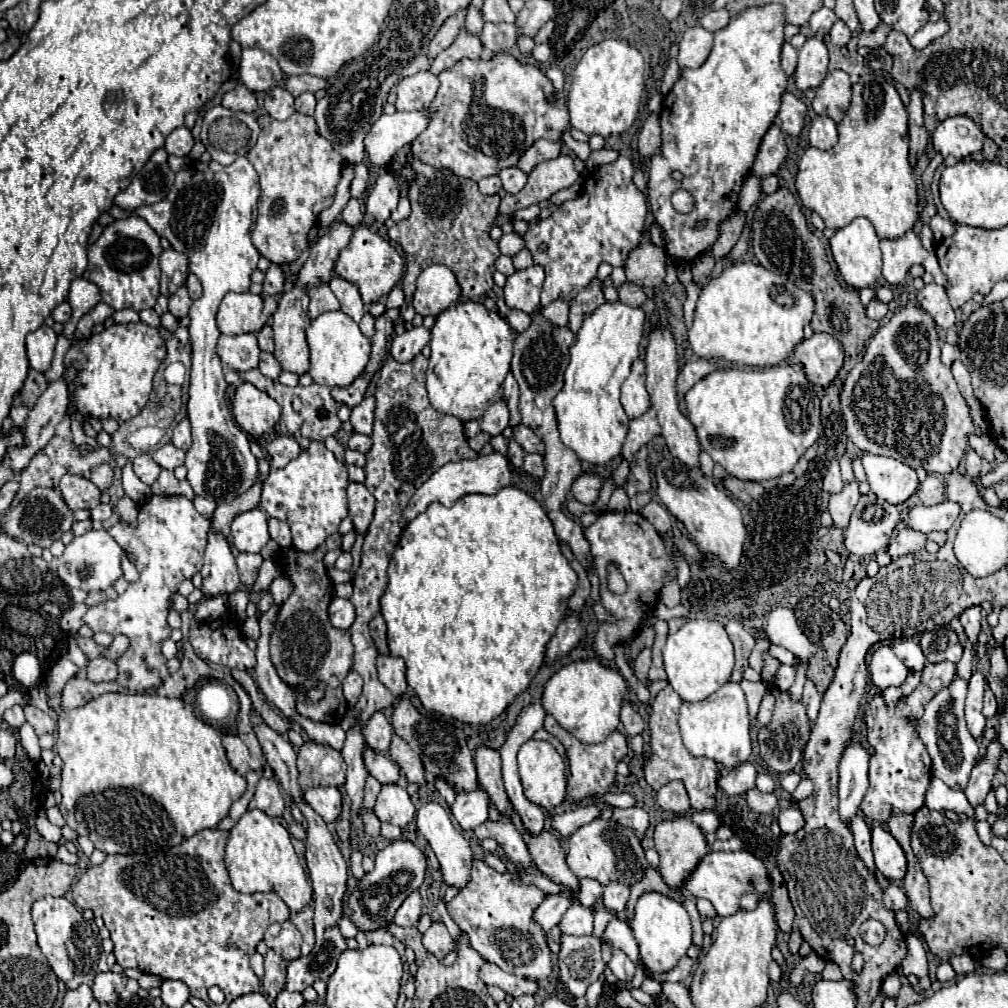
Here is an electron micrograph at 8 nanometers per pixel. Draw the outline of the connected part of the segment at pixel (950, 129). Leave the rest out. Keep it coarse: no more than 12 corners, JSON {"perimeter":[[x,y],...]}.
{"perimeter":[[948,117],[932,133],[934,149],[966,159],[984,133],[968,117]]}

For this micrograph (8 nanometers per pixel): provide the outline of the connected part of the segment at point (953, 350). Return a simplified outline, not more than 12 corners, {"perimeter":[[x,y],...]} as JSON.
{"perimeter":[[942,343],[942,363],[950,368],[959,358],[959,348]]}

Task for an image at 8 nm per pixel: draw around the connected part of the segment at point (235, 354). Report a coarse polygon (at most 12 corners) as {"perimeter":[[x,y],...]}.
{"perimeter":[[220,335],[216,353],[236,371],[258,367],[256,335]]}

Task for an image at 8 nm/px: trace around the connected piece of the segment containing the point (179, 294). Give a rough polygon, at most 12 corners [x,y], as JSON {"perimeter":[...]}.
{"perimeter":[[186,287],[170,297],[170,313],[186,317],[192,299]]}

